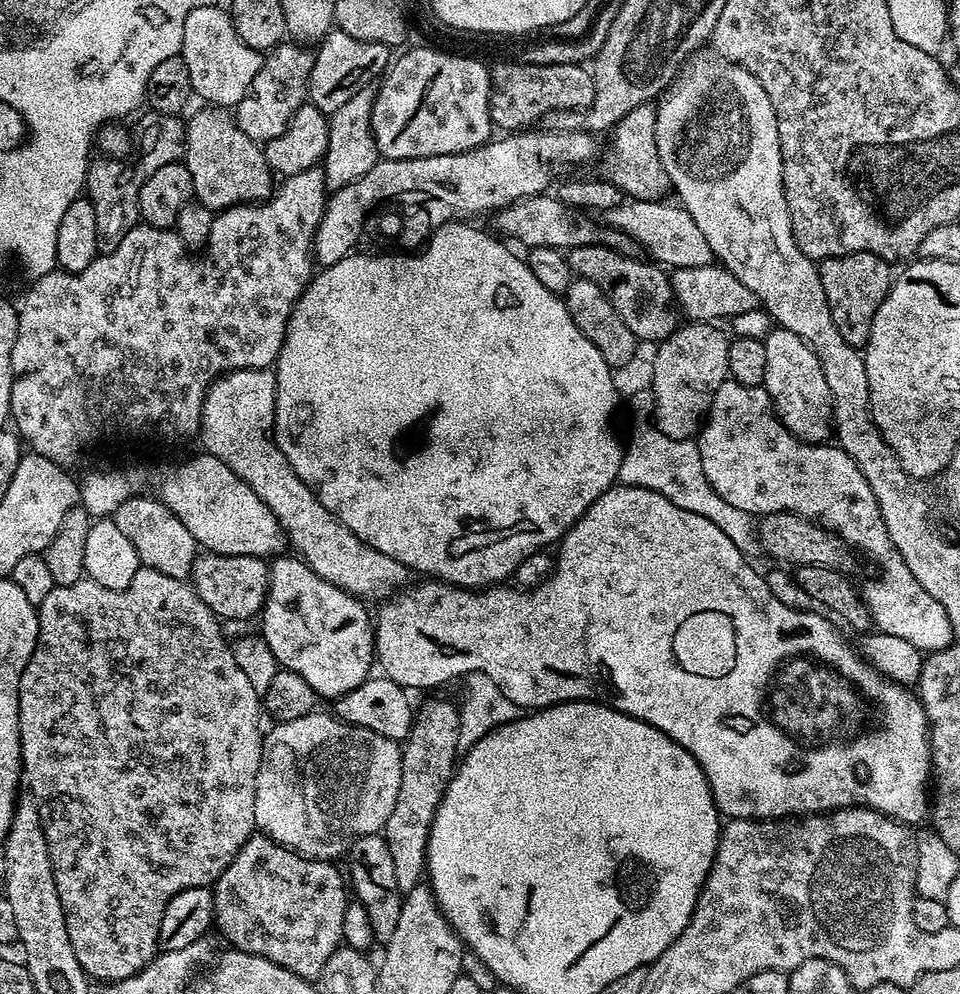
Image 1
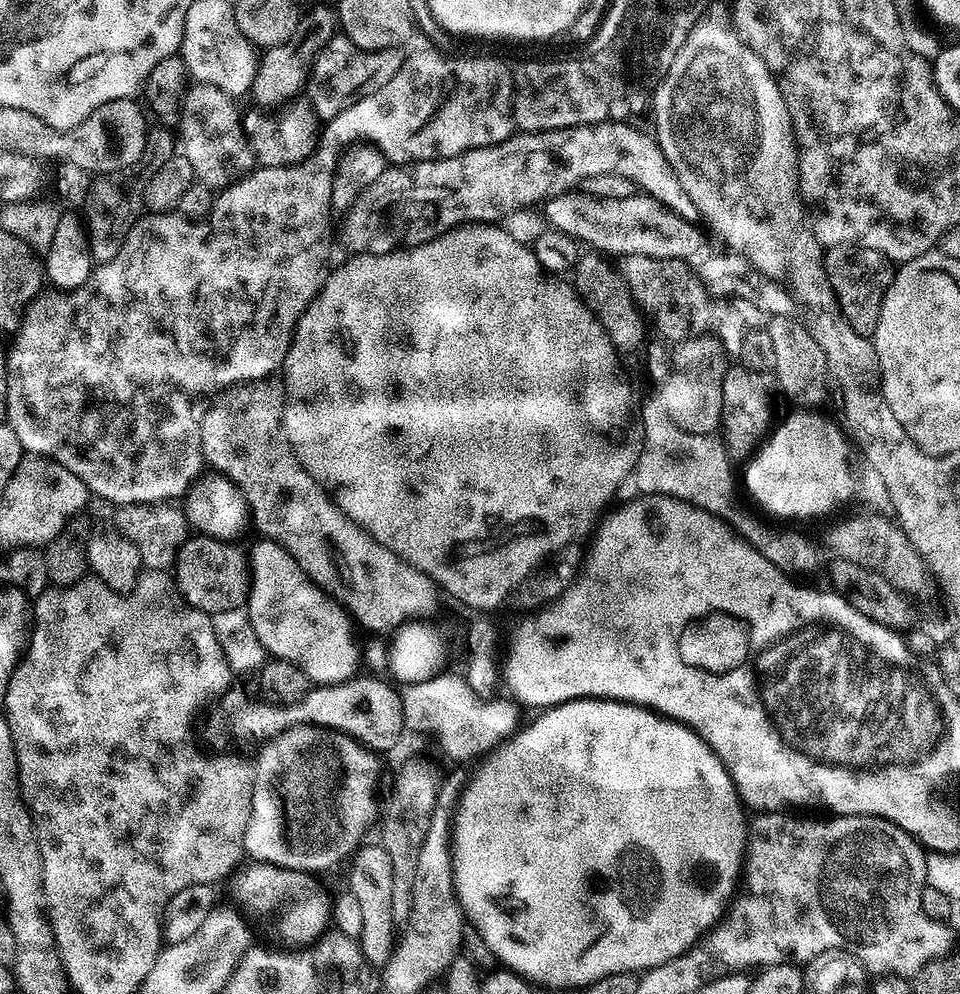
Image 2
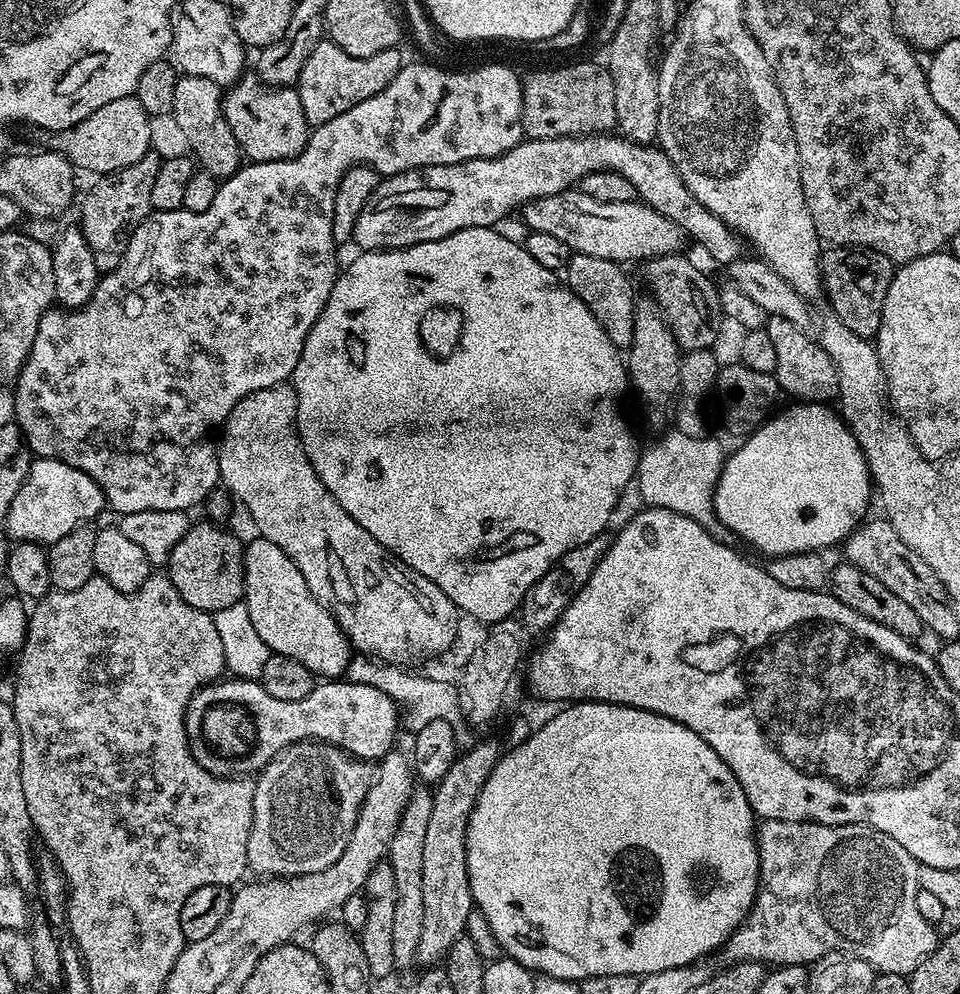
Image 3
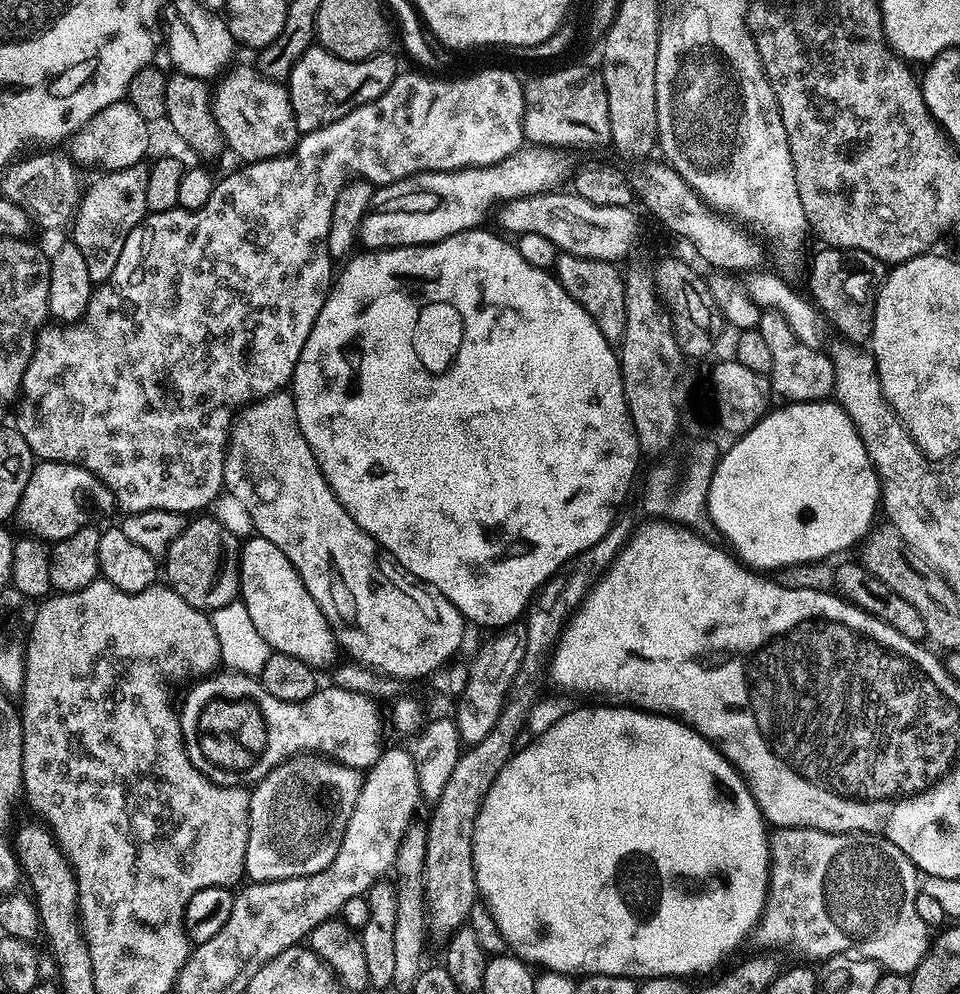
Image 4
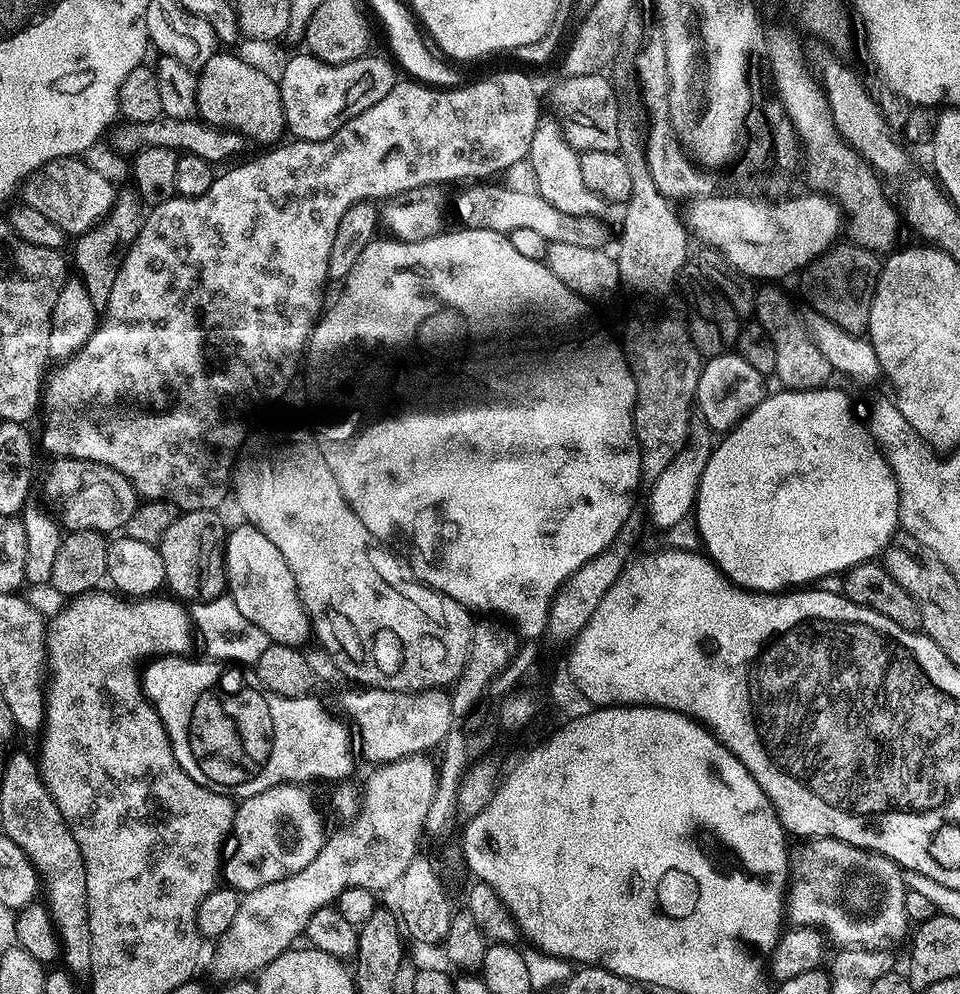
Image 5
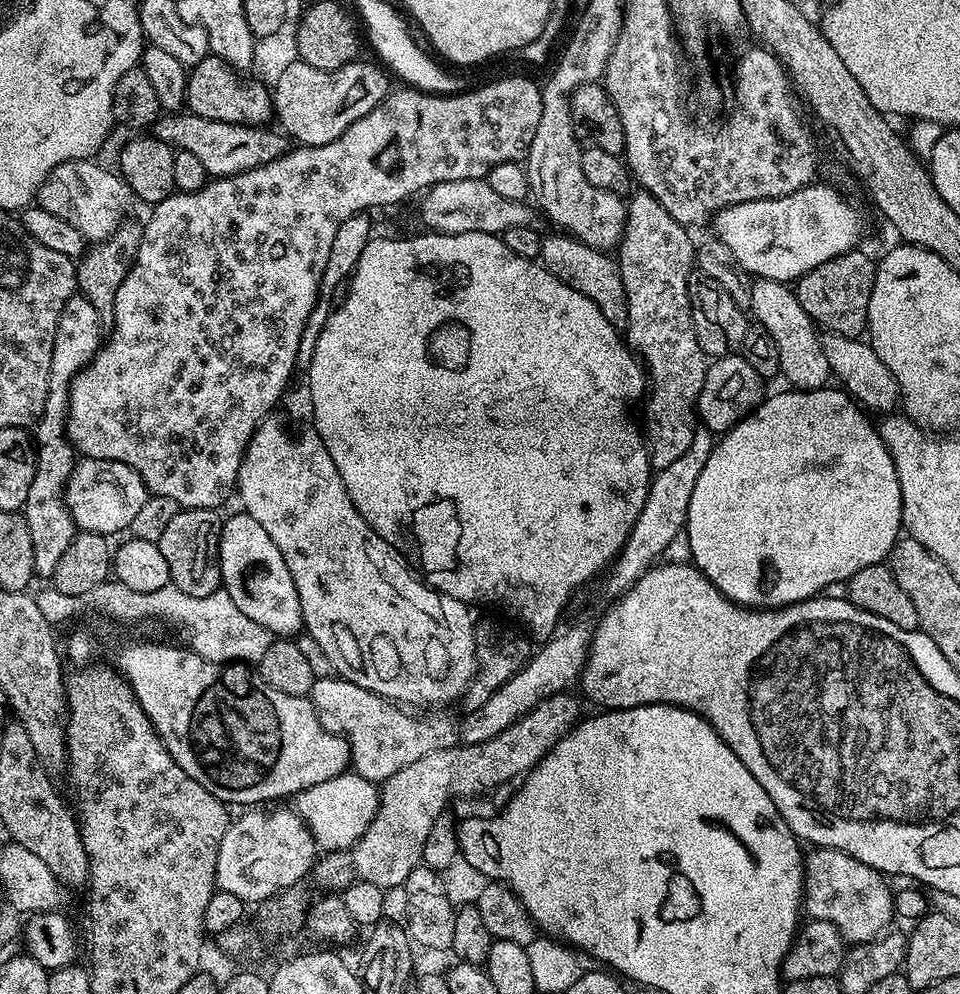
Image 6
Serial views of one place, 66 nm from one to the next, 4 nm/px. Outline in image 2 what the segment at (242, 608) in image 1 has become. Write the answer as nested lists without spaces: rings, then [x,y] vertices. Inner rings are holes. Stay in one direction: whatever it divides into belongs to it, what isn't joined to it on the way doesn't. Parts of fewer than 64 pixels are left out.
[[[203,534],[189,535],[180,548],[174,565],[174,579],[186,603],[203,612],[238,610],[248,602],[250,589],[250,560],[239,548],[239,543],[216,540],[213,536]]]

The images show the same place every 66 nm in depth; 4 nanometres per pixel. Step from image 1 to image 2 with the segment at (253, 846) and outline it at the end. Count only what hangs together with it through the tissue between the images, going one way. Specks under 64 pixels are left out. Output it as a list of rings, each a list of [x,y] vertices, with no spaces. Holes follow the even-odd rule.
[[[248,862],[231,877],[230,883],[235,907],[245,917],[253,916],[262,927],[272,928],[273,934],[284,943],[281,945],[304,950],[307,944],[315,945],[332,924],[334,900],[331,895],[328,897],[320,880],[323,879],[311,872],[299,872],[278,864]]]

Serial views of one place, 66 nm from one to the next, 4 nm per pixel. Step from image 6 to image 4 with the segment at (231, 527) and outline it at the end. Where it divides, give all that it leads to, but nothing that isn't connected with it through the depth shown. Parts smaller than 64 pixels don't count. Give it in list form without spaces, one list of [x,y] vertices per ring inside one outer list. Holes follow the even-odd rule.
[[[255,534],[249,536],[249,540],[245,544],[243,541],[238,552],[239,599],[249,611],[255,629],[262,634],[273,652],[290,654],[313,666],[331,665],[337,659],[336,652],[338,656],[338,645],[332,637],[332,627],[306,590],[290,558],[286,558],[286,554],[282,554],[274,542]]]

